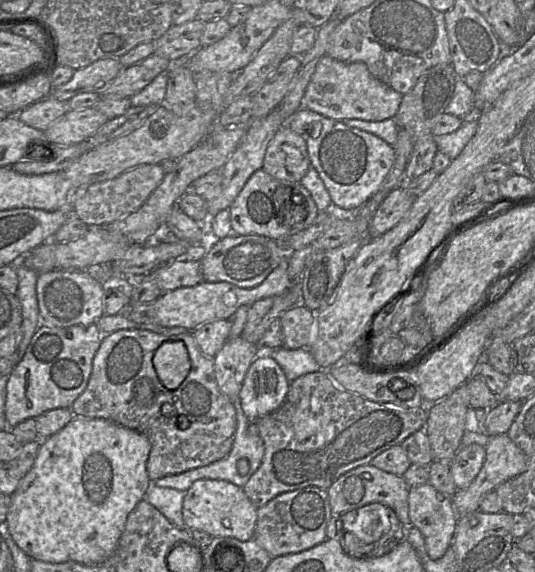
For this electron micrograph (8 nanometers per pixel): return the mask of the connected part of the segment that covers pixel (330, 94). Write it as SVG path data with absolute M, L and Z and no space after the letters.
M322 56L302 98L302 107L334 120L382 121L394 118L402 94L374 77L363 62L343 62Z

